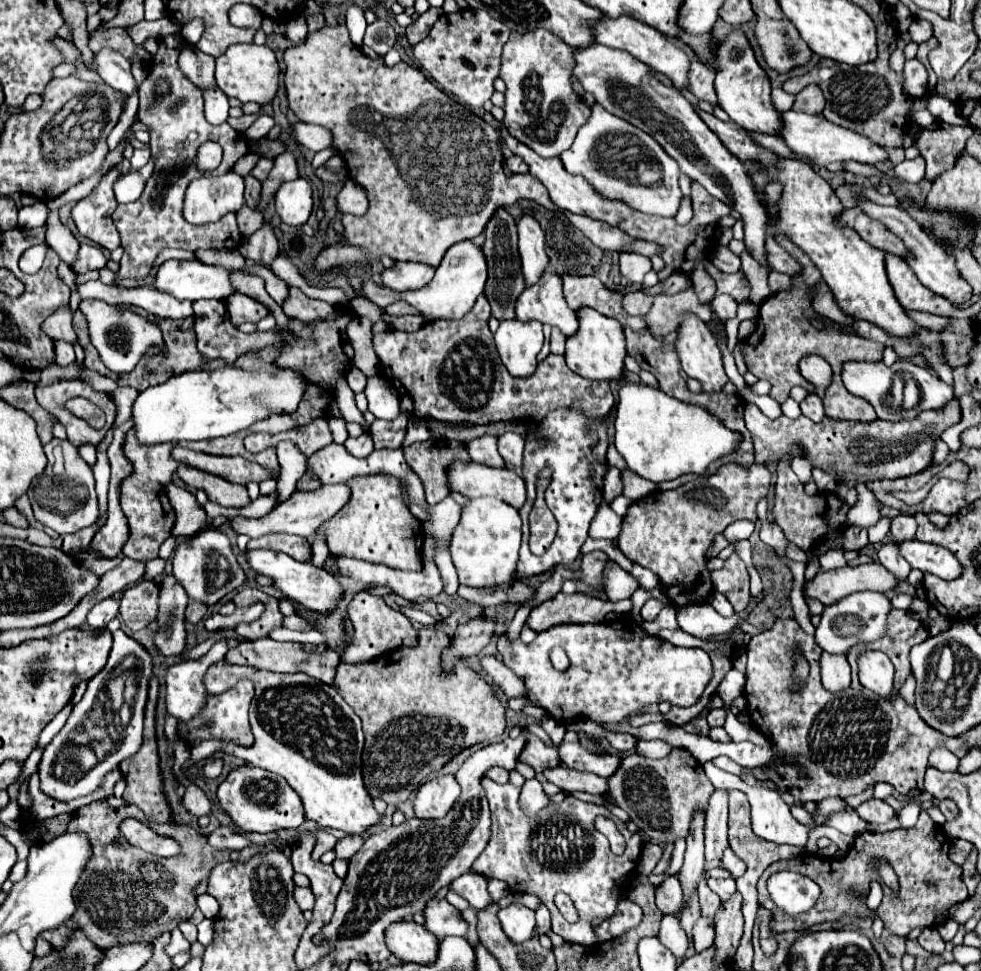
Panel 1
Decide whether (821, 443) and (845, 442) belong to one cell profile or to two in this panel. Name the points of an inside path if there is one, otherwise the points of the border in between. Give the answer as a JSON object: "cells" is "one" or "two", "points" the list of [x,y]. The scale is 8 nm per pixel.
{"cells":"one","points":[[830,449]]}

